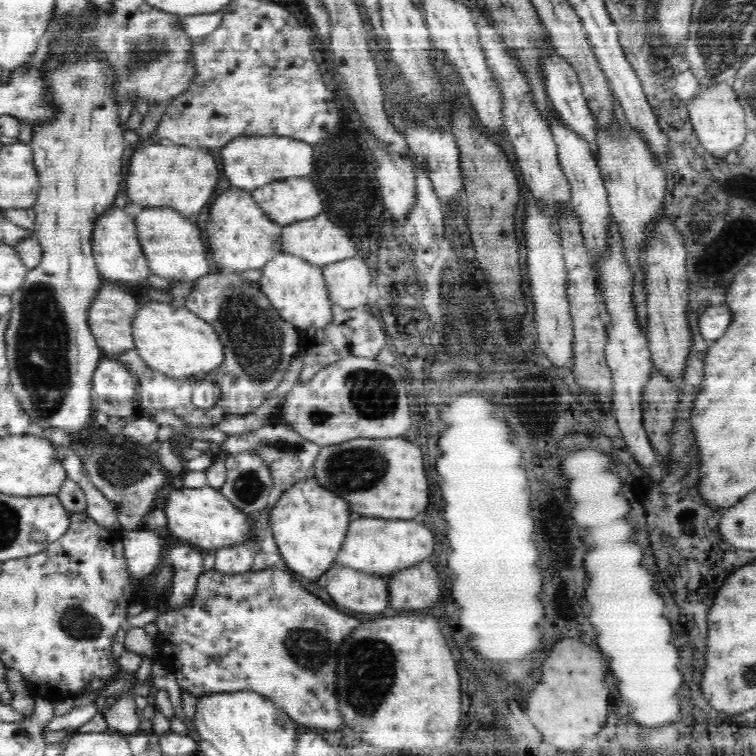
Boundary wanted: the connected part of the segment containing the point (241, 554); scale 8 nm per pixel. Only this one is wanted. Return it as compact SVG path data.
M250 542L250 544L240 544L236 548L224 548L215 551L214 570L220 574L228 576L238 576L250 572L253 556L260 552L260 543Z

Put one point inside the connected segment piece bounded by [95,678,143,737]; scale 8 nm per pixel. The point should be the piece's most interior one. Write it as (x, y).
(122, 718)

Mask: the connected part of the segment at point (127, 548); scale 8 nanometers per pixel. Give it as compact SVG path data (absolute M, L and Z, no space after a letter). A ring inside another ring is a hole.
M143 527L138 531L123 530L119 534L127 577L135 583L151 577L162 565L159 558L162 542L157 532Z

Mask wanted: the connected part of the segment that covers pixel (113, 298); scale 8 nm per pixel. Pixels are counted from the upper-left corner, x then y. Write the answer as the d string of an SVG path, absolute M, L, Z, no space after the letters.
M106 281L98 298L92 304L90 312L90 328L96 337L100 348L111 358L113 354L126 354L136 349L136 339L134 339L134 320L138 316L142 299L135 292L125 292L116 283Z

